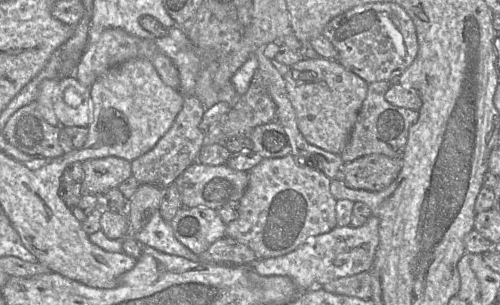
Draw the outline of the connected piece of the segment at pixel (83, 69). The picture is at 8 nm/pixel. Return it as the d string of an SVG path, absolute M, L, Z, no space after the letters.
M109 28L102 32L95 43L87 45L76 69L74 77L84 86L90 88L96 79L108 69L131 59L142 58L149 60L162 81L169 87L179 90L179 73L172 60L163 54L153 39L143 39L131 35L120 28Z

